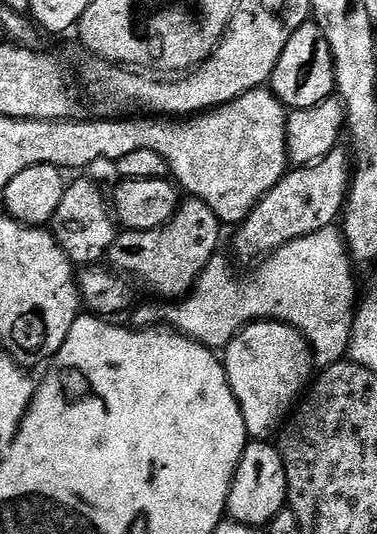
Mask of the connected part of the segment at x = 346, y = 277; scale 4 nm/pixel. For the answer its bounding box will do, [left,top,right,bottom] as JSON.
[133,228,360,370]

